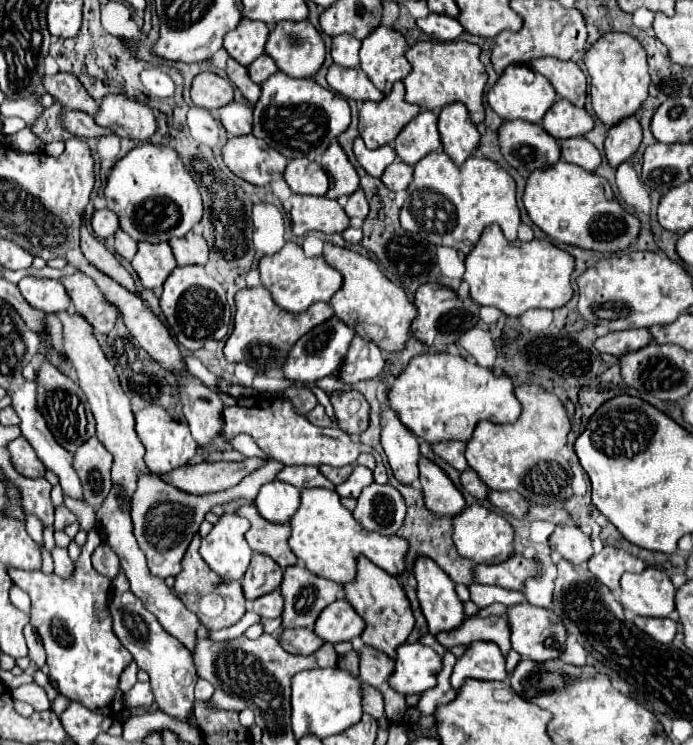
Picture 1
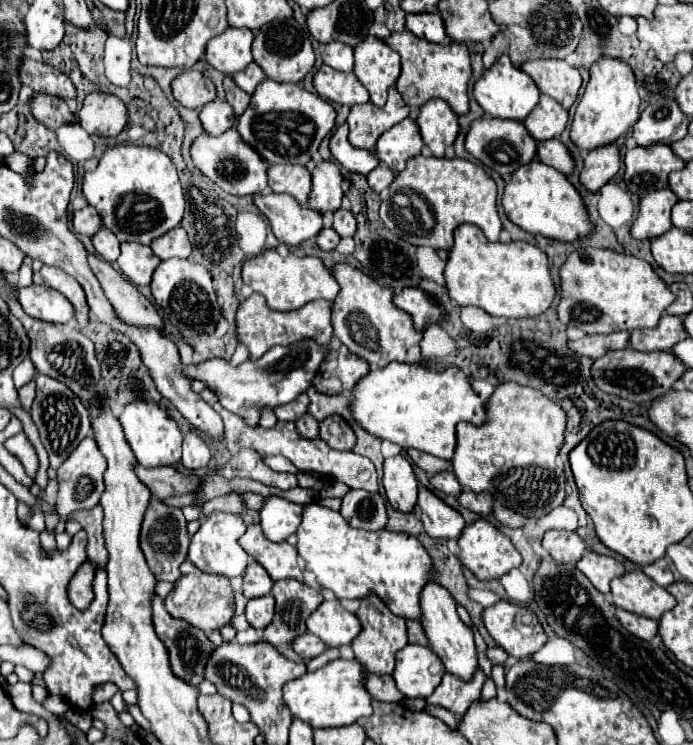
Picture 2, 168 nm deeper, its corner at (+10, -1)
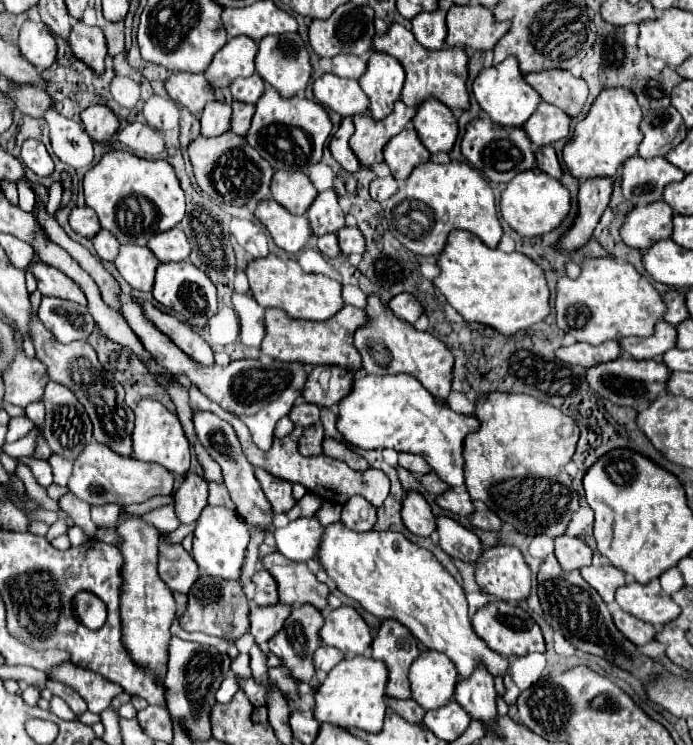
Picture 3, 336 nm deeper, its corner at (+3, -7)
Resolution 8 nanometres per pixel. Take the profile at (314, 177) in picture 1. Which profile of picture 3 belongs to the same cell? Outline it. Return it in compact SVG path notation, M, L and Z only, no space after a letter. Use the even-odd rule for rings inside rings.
M276 171L270 191L272 197L294 215L304 215L318 195L308 175L300 171Z

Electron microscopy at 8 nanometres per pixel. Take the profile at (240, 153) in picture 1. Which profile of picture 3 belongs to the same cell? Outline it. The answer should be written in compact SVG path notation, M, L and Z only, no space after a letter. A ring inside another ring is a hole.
M222 133L218 137L198 137L188 145L190 163L198 187L214 201L224 205L246 205L250 199L262 201L270 197L270 179L274 175L272 165L264 161L248 141L236 133Z

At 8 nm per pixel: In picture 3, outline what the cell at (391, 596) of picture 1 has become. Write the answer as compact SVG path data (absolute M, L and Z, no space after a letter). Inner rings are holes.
M388 619L382 621L378 635L372 641L372 657L386 663L390 671L386 695L392 699L412 699L408 669L420 655L418 643L404 625Z

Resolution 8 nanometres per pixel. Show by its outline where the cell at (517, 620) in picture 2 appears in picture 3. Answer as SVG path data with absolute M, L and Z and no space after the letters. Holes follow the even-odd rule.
M492 599L488 601L482 609L478 609L472 617L470 617L470 623L474 627L474 633L496 653L504 655L504 657L520 657L520 655L528 655L528 653L544 653L544 639L542 639L542 631L540 627L534 623L534 619L524 611L520 609L518 605L510 605L510 603L504 603L504 601L498 601L498 599Z

